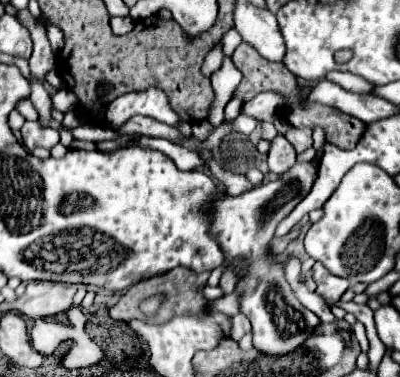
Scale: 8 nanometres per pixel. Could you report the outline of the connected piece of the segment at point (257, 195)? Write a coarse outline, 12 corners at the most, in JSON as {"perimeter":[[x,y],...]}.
{"perimeter":[[314,162],[204,206],[234,292],[268,356],[298,350],[320,318],[270,252],[306,198]]}

